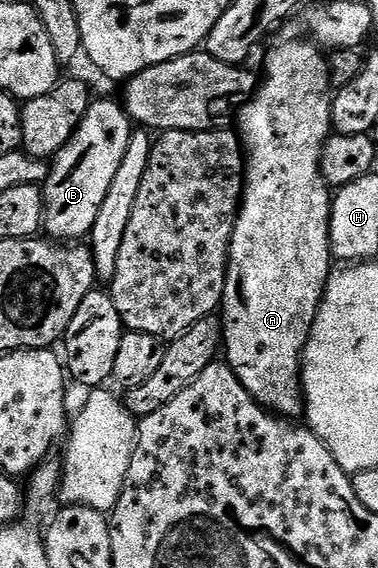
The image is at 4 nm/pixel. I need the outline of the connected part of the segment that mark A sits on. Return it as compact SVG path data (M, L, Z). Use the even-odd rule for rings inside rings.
M305 37L275 44L265 55L265 76L263 74L260 76L257 90L253 92L253 98L243 104L235 116L235 127L239 132L245 160L245 177L241 192L241 206L237 208L237 223L233 226L233 240L229 242L225 292L219 308L219 322L223 328L223 359L229 364L235 377L239 377L243 389L251 393L251 397L257 404L278 417L297 417L302 414L301 361L317 316L317 308L320 307L321 298L325 295L325 283L331 274L331 266L329 267L329 261L331 262L329 242L329 215L332 213L331 188L321 175L321 154L333 131L331 121L333 101L330 95L330 60L321 54L323 54L322 48Z

